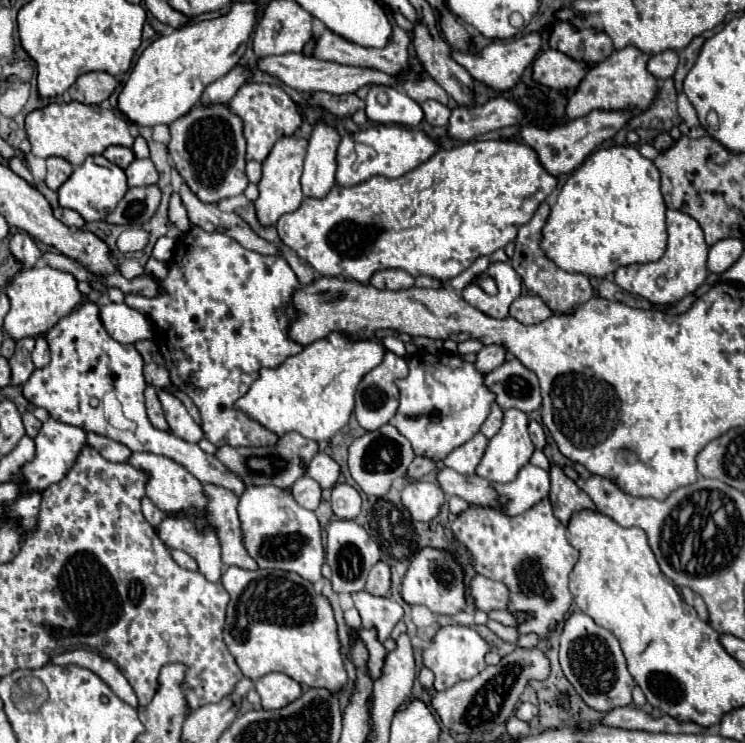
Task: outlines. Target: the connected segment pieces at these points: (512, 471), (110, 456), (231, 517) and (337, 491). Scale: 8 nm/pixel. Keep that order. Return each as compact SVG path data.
M508 409L504 411L504 423L500 431L488 441L484 457L494 457L498 483L510 483L534 453L528 421L530 419L524 411Z
M92 431L86 433L86 441L88 441L88 445L92 445L94 449L98 449L104 459L108 459L108 461L112 461L112 463L122 463L122 461L126 461L126 459L130 457L130 453L132 453L126 445L116 443L114 439L104 437L104 435L98 435L98 433L92 433Z
M206 483L204 493L208 497L208 513L198 525L216 527L222 545L222 563L226 567L236 565L242 569L258 569L256 561L252 561L252 557L248 557L248 551L244 549L240 517L236 513L240 499L230 489Z
M340 483L332 489L332 509L340 519L354 519L360 515L362 497L352 485Z

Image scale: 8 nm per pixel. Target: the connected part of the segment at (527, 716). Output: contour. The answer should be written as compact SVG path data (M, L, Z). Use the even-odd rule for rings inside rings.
M522 703L518 709L516 709L516 717L526 721L526 723L532 723L536 717L538 717L538 707L532 705L532 703Z

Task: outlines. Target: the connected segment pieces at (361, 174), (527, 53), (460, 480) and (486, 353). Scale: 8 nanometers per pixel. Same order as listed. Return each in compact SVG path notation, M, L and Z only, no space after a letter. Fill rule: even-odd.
M374 125L368 129L362 129L352 135L344 135L340 145L338 145L338 169L336 169L336 183L344 187L358 185L362 181L368 181L374 175L384 175L384 177L402 177L404 173L416 169L424 161L428 161L436 151L440 143L432 137L428 137L420 129L410 129L410 127L400 127L400 125ZM354 143L364 143L374 147L376 157L362 163L360 167L354 167Z
M530 33L530 35L518 37L518 39L514 37L514 39L508 39L508 41L492 41L478 55L452 51L452 57L472 75L472 79L484 83L486 87L494 89L496 93L504 93L504 91L510 91L520 81L524 69L532 63L532 59L536 57L538 49L540 49L540 35Z
M440 469L436 475L438 485L446 495L458 495L470 505L496 507L496 493L490 483L478 475L460 475L454 469Z
M488 345L488 347L484 347L478 353L474 365L476 365L476 369L482 375L488 375L492 369L496 369L496 367L500 367L504 363L504 355L506 355L504 347L500 347L500 345Z

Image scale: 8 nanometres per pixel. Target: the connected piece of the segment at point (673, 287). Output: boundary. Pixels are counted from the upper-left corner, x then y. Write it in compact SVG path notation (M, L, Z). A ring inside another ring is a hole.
M668 209L666 225L668 225L668 247L666 247L666 253L662 255L662 259L658 259L654 263L646 263L646 265L620 267L614 273L614 277L616 277L616 283L624 291L640 295L646 301L652 301L652 305L672 307L686 295L694 293L706 281L708 245L704 243L704 233L702 233L700 225L682 211Z

